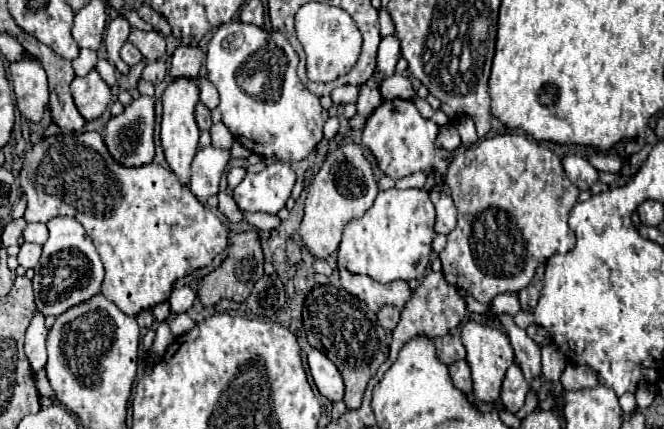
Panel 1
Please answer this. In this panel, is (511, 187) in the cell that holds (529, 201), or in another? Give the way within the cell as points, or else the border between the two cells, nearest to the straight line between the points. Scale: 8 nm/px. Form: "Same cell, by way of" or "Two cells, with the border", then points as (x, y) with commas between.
Same cell, by way of (525, 205)

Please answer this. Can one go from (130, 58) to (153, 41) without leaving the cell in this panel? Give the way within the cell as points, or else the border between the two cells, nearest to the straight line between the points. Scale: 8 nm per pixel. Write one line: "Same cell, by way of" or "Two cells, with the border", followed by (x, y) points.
Two cells, with the border (128, 41), (131, 41), (141, 51), (141, 54), (144, 56), (144, 58)

